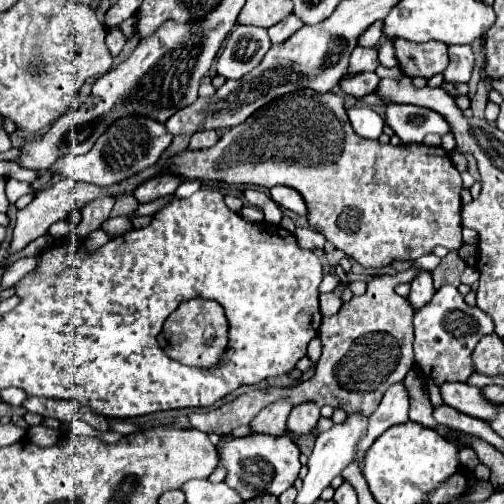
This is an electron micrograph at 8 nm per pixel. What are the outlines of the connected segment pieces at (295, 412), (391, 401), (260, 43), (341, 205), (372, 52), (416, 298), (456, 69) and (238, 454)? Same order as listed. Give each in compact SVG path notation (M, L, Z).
M306 401L304 405L296 405L288 417L288 429L296 435L310 433L320 417L320 407L314 401Z
M398 381L396 385L392 385L384 393L380 407L370 415L368 433L364 435L364 439L358 445L358 459L364 457L366 449L372 445L372 441L376 437L380 437L388 427L398 425L398 423L406 423L408 421L408 409L410 409L410 397L408 397L406 385L404 385L404 381Z
M236 25L224 45L224 51L216 59L218 75L226 79L240 79L248 71L256 69L272 43L268 41L268 29L254 25Z
M300 89L296 93L286 93L284 97L276 97L276 101L270 101L268 105L258 109L252 117L248 117L244 125L228 129L214 147L200 151L186 149L114 187L96 187L72 179L62 179L58 183L48 185L34 197L34 201L28 207L18 211L12 241L8 245L8 255L22 251L28 243L46 235L48 227L60 219L66 219L70 211L82 209L82 205L102 195L132 193L134 187L138 187L142 181L146 181L148 177L152 177L164 167L182 175L186 181L200 179L200 181L246 183L246 185L260 185L266 189L274 185L294 187L308 205L310 225L316 231L320 231L336 249L358 261L362 267L384 267L390 265L392 261L418 259L420 255L430 253L436 245L444 245L448 251L460 251L460 247L464 245L462 223L460 223L462 177L442 147L404 145L404 143L394 147L394 145L382 145L380 141L358 137L350 127L344 109L344 99L340 95Z
M356 47L350 57L348 73L362 73L362 71L374 71L380 65L378 51L374 47Z
M420 271L414 281L412 281L412 291L410 291L410 303L414 305L414 309L420 309L422 305L426 305L436 289L432 289L432 273L430 271Z
M452 45L448 47L450 65L444 71L444 81L466 83L474 69L474 53L470 45Z
M268 435L220 437L220 443L218 443L218 459L220 459L220 465L224 465L226 469L224 483L230 485L234 491L238 491L244 497L244 501L264 495L264 493L278 497L288 487L292 487L302 467L298 455L300 451L296 443L286 435L280 435L280 437L268 437Z

